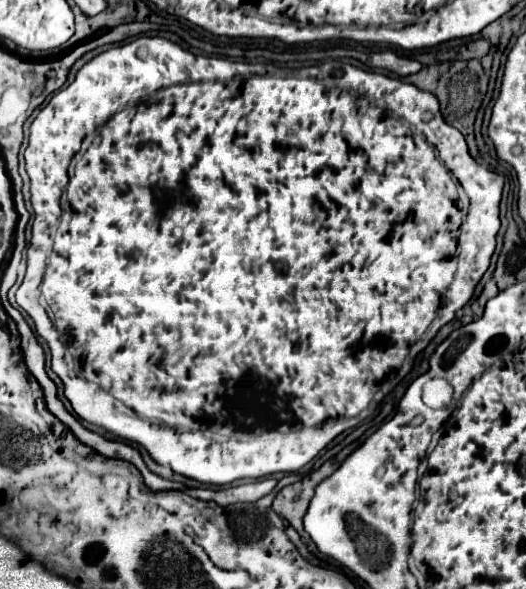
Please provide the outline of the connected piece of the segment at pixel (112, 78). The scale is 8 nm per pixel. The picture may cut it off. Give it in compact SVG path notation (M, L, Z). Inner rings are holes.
M139 37L139 39L135 39L135 41L131 41L131 43L129 43L129 45L121 45L121 47L111 47L111 49L109 49L109 51L103 51L103 53L101 53L101 55L97 55L97 57L95 57L95 59L91 59L91 61L89 61L89 63L87 63L87 65L83 65L83 67L81 67L81 69L79 69L79 73L77 73L77 75L75 75L75 81L73 81L73 83L71 83L71 85L69 85L69 87L65 87L65 89L61 89L61 93L57 93L57 95L53 95L53 97L51 97L51 101L49 101L49 103L47 103L47 105L45 105L45 107L43 107L43 109L41 109L41 111L39 111L39 115L37 115L37 117L35 117L35 119L33 119L33 123L31 123L31 135L29 135L29 145L27 145L27 149L25 149L25 163L27 163L27 165L25 165L25 169L27 169L27 175L29 175L29 179L31 179L31 205L33 205L33 213L35 213L35 221L33 221L33 237L31 237L31 247L29 247L29 249L27 249L27 275L25 275L25 281L23 281L23 285L21 285L21 287L19 287L19 289L17 289L17 303L19 303L19 307L23 307L23 309L25 309L25 311L27 311L27 313L29 313L29 317L31 317L31 319L33 319L33 321L35 321L35 329L37 329L37 333L39 333L39 335L41 335L41 337L43 337L43 339L45 339L45 341L47 341L47 345L49 345L49 349L51 349L51 369L53 369L53 371L55 371L55 373L57 373L57 375L59 375L59 377L61 377L61 381L63 381L63 385L65 385L65 397L67 397L67 399L69 399L69 403L71 403L71 407L73 407L73 411L75 411L75 413L77 413L77 415L79 415L79 417L81 417L81 419L85 419L85 421L87 421L87 423L93 423L93 425L99 425L99 427L103 427L103 429L107 429L107 431L111 431L111 433L115 433L115 435L117 435L117 437L121 437L121 439L127 439L127 441L135 441L135 443L141 443L141 445L143 445L143 447L145 447L145 449L147 449L147 451L149 451L149 455L151 455L151 457L153 457L153 461L157 461L157 463L159 463L159 465L165 465L165 467L171 467L171 469L173 469L173 471L175 471L175 473L179 473L179 475L185 475L185 477L189 477L189 479L195 479L195 481L201 481L201 483L209 483L209 485L224 485L224 489L229 489L229 487L239 487L239 485L247 485L247 483L255 483L255 481L261 481L261 479L275 479L275 478L274 478L274 476L273 476L273 475L274 475L274 474L273 474L273 473L291 473L291 471L297 471L297 469L301 469L301 467L303 467L303 465L307 465L307 463L309 463L309 461L311 461L311 459L313 459L313 457L315 457L315 455L318 455L318 454L319 454L319 453L320 453L320 452L321 452L321 451L322 451L322 450L323 450L323 449L324 449L324 448L325 448L325 447L326 447L326 446L327 446L327 445L328 445L328 444L329 444L329 443L330 443L330 442L331 442L331 441L333 441L333 439L335 439L335 437L337 437L337 435L339 435L339 434L341 434L341 433L342 433L342 432L343 432L343 431L346 431L346 430L349 430L349 429L353 429L353 428L355 428L355 427L357 427L357 426L358 426L358 425L359 425L359 424L360 424L360 423L362 423L362 422L363 422L363 421L364 421L364 420L365 420L365 419L367 419L367 418L368 418L368 417L369 417L369 416L370 416L370 415L373 415L373 414L374 414L374 413L375 413L375 411L376 411L376 410L375 410L375 409L377 409L377 408L379 408L379 407L380 407L380 405L381 405L381 404L382 404L382 401L383 401L383 399L384 399L384 397L386 397L386 396L387 396L387 395L388 395L388 394L389 394L389 393L390 393L390 392L391 392L391 391L392 391L392 390L393 390L393 389L394 389L394 388L395 388L395 387L396 387L396 386L397 386L397 384L399 384L399 383L400 383L400 382L401 382L401 381L402 381L402 380L403 380L403 379L404 379L404 378L405 378L405 376L406 376L406 375L407 375L407 374L408 374L408 373L409 373L409 372L410 372L410 371L411 371L411 368L412 368L412 366L413 366L413 363L414 363L414 359L415 359L415 357L416 357L416 356L417 356L417 355L418 355L418 354L419 354L419 353L420 353L420 352L422 352L422 351L423 351L423 350L424 350L424 349L425 349L425 348L426 348L426 347L427 347L427 345L428 345L428 344L429 344L429 343L430 343L430 341L431 341L431 340L432 340L432 339L433 339L433 338L434 338L434 337L435 337L435 335L436 335L436 334L437 334L437 333L438 333L438 331L439 331L439 330L440 330L440 329L441 329L441 328L442 328L442 327L443 327L443 325L445 325L445 323L449 323L449 321L451 321L451 319L453 319L453 317L455 317L455 311L457 311L457 309L461 309L461 307L463 307L463 305L465 305L465 303L467 303L467 301L469 301L469 299L471 299L471 295L473 295L473 291L475 291L475 285L477 285L477 283L479 283L479 281L481 281L481 277L483 277L483 273L485 273L485 271L487 271L487 267L489 267L489 261L491 261L491 255L493 255L493 251L495 251L495 245L497 245L497 241L495 241L495 237L497 237L497 231L499 231L499 201L501 201L501 199L502 199L502 192L503 192L503 188L504 188L504 183L505 183L505 176L504 176L504 175L503 175L503 174L501 174L501 173L499 173L499 172L497 172L497 171L489 171L489 169L485 169L485 167L483 167L483 165L479 165L479 163L477 163L477 161L475 161L475 159L473 159L473 157L471 157L471 155L469 155L469 151L467 151L467 143L465 143L465 139L463 139L463 135L461 135L461 133L459 133L459 131L457 131L457 129L455 129L455 127L453 127L453 125L447 125L447 123L445 123L445 121L443 121L443 115L441 115L441 111L439 111L439 101L437 101L437 97L435 97L435 95L431 95L431 93L427 93L427 91L421 91L421 89L417 89L417 87L415 87L415 85L409 85L409 83L405 83L405 81L401 81L401 79L393 79L393 77L387 77L387 75L381 75L381 73L369 73L369 71L363 71L363 69L357 69L357 67L353 67L353 65L343 65L343 63L337 63L337 60L331 60L331 59L327 59L327 61L323 61L323 62L320 62L320 63L318 63L318 64L316 64L316 65L314 65L314 66L311 66L311 67L306 67L306 68L301 68L301 69L289 69L289 68L284 68L284 67L280 67L280 66L276 66L276 65L275 65L275 64L273 64L273 63L263 63L263 62L255 62L255 61L249 61L249 62L254 62L254 63L248 63L248 62L247 62L247 61L246 61L246 60L233 60L233 61L231 61L231 59L230 59L230 58L227 58L227 57L219 57L219 56L213 56L213 55L207 55L207 54L199 54L199 55L197 55L197 54L194 54L194 53L192 53L192 52L191 52L191 51L189 51L189 50L185 50L185 49L181 49L181 47L179 47L179 45L175 45L175 43L171 43L171 41L167 41L167 39L161 39L161 37ZM87 135L95 135L95 137L93 137L93 141L91 141L91 145L89 145L89 147L87 147L87 151L85 151L85 153L83 153L83 157L81 157L81 159L79 159L79 161L77 161L77 167L75 167L75 171L73 171L73 177L71 177L71 179L69 179L69 173L67 173L67 169L69 169L69 165L71 165L71 159L73 159L73 157L75 157L75 153L77 153L77 151L79 151L79 149L81 149L81 143L83 143L83 139L85 139L85 137L87 137ZM463 193L465 193L465 195L467 195L467 201L469 201L469 203L467 203L467 209L465 209L465 221L463 221L463 209L461 209L461 207L465 207L465 205L463 205ZM47 277L63 277L63 279L73 279L73 281L69 281L69 283L65 283L65 281L61 281L61 283L51 283L51 281L49 281L49 283L47 283ZM211 425L213 425L213 431L217 431L217 433L219 433L219 435L223 435L223 437L225 437L225 439L223 439L223 441L211 441L211 439L207 439L207 437L205 437L205 431L207 431L207 429L211 429Z

